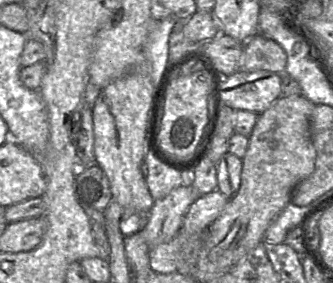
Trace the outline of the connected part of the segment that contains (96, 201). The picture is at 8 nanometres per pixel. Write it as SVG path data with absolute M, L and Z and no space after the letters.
M96 163L76 171L74 193L84 210L103 212L113 201L109 180Z

